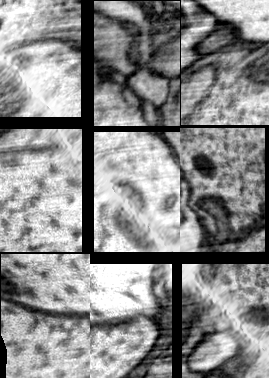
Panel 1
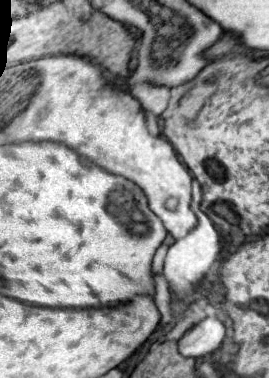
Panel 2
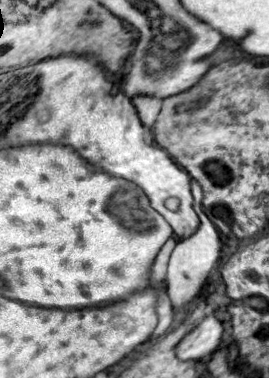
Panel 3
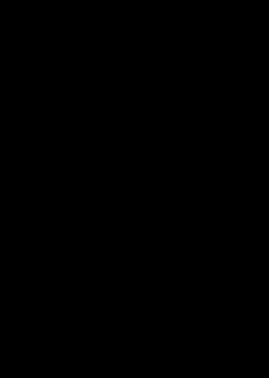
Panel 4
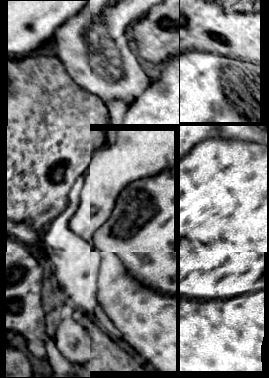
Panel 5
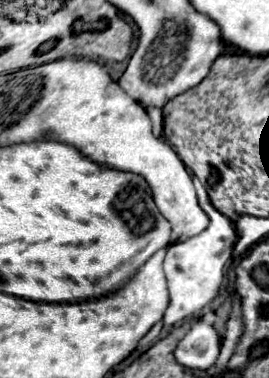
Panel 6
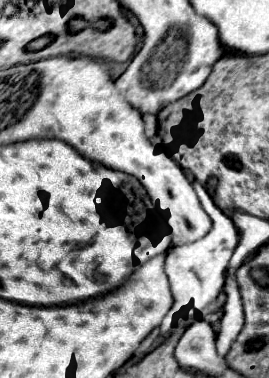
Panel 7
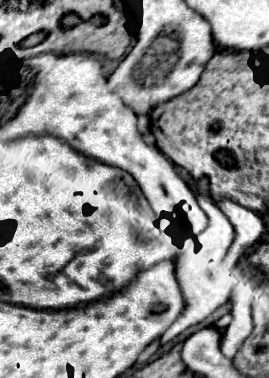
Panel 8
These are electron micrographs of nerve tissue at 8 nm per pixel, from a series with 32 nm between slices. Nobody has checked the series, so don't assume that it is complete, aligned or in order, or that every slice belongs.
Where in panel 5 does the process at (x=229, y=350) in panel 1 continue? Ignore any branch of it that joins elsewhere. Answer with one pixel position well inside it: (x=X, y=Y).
(x=76, y=344)

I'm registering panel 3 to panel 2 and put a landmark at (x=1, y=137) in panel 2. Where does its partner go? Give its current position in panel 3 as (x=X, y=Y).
(x=1, y=140)

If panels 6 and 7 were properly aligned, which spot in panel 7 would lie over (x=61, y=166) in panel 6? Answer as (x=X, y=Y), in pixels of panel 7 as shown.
(x=59, y=164)

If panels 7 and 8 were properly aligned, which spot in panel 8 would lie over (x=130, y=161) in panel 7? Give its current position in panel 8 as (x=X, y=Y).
(x=123, y=157)

